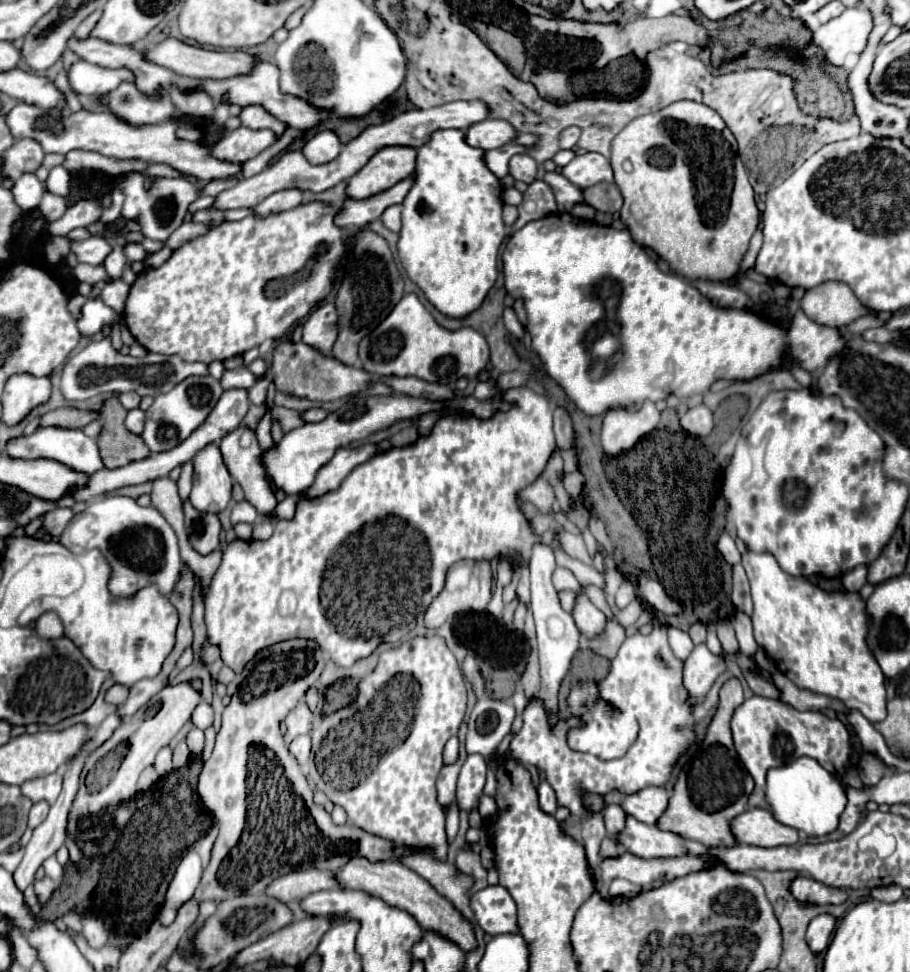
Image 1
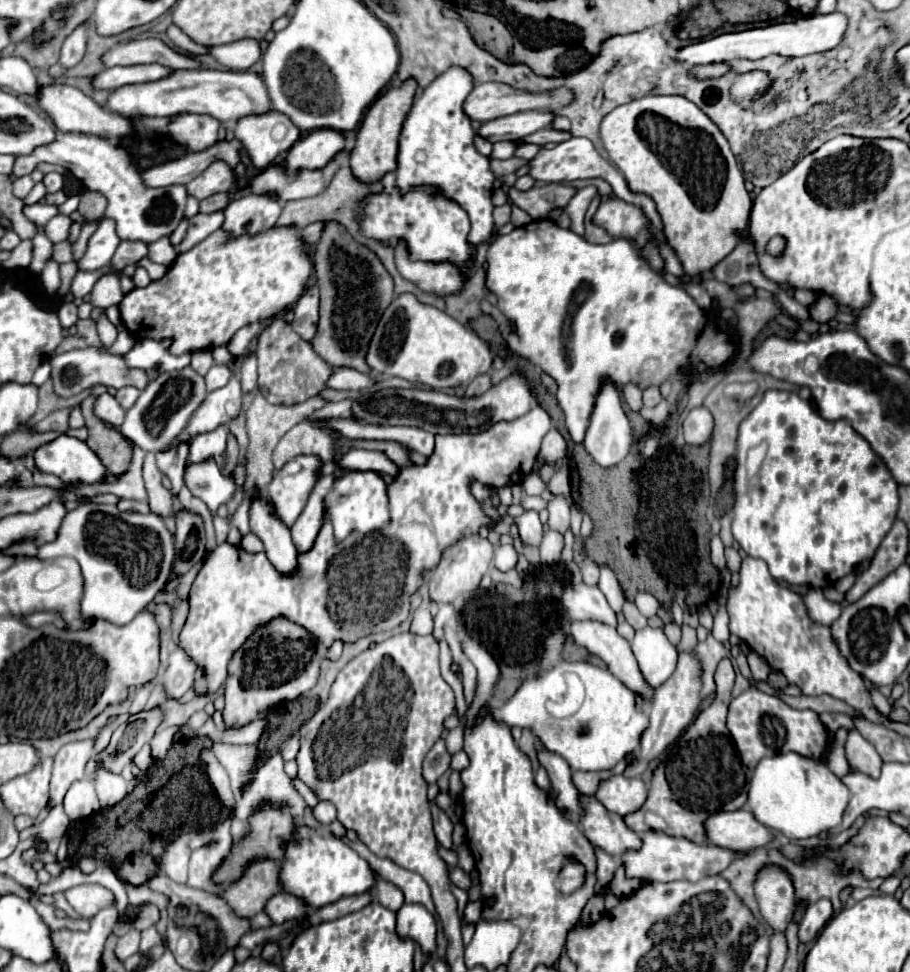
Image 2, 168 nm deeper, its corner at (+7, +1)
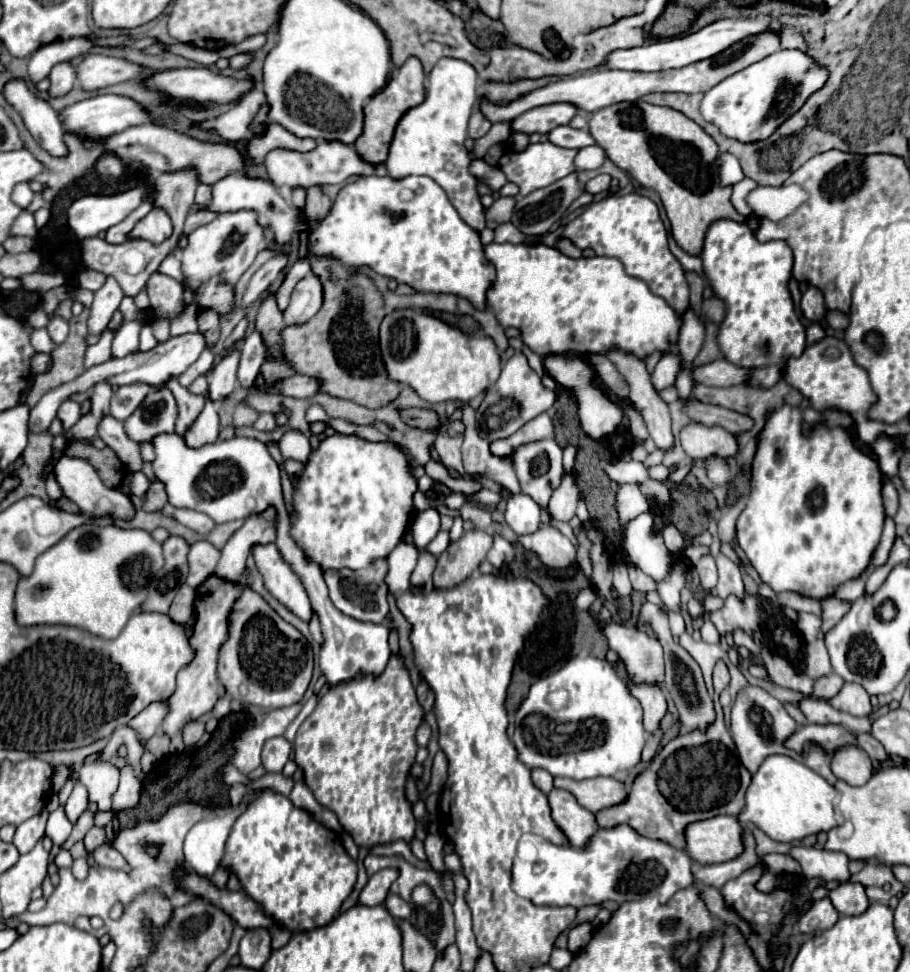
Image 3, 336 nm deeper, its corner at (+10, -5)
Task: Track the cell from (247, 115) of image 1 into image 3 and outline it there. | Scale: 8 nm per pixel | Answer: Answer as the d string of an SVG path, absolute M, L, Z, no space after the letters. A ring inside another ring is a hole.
M267 122L265 130L251 134L251 138L247 140L245 148L247 148L247 156L255 164L263 164L263 160L267 158L267 152L271 152L275 148L309 152L309 150L315 148L315 140L311 140L311 138L297 138L295 134L287 132L287 128L283 128L281 124Z

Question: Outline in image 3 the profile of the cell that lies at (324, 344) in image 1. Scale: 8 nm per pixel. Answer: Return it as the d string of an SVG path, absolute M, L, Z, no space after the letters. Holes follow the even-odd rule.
M305 276L303 280L297 282L293 294L291 294L291 302L289 308L283 312L285 316L285 324L287 326L299 326L305 324L307 320L311 320L323 302L323 288L317 276Z

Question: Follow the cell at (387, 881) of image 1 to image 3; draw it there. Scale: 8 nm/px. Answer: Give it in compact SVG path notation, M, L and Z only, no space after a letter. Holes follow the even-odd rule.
M263 790L237 818L225 846L223 862L239 876L245 894L255 898L263 906L265 914L273 916L277 924L291 932L313 930L329 924L339 914L341 904L351 896L357 882L357 862L345 852L341 836L315 822L305 810L293 806L289 798L273 790Z

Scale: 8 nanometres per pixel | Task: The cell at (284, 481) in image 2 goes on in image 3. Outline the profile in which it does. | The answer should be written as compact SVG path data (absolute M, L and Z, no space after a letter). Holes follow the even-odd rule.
M275 508L259 512L259 516L249 516L245 524L229 538L221 550L221 560L215 574L227 580L239 580L245 570L247 554L255 544L269 544L275 540Z

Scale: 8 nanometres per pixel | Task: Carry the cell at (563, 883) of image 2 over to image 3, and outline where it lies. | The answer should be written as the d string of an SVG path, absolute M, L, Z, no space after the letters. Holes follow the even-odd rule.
M627 824L611 830L599 830L583 850L571 846L555 846L541 836L523 834L513 864L515 892L539 906L581 908L605 900L615 900L621 904L647 896L663 896L663 900L669 900L675 892L689 888L693 882L693 860L687 856L687 850L671 848L667 842L645 838ZM539 860L545 862L545 870L537 874L533 866Z

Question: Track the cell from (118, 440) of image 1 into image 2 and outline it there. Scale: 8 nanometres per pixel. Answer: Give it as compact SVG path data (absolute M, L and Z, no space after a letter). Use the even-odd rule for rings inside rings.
M88 396L80 406L82 406L84 418L86 418L86 428L90 432L86 444L90 446L90 450L96 452L96 456L102 460L102 464L106 464L108 472L112 476L120 478L128 470L130 458L132 458L132 450L130 450L126 438L116 430L108 430L104 426L104 422L94 418L94 414L92 414L94 396Z

